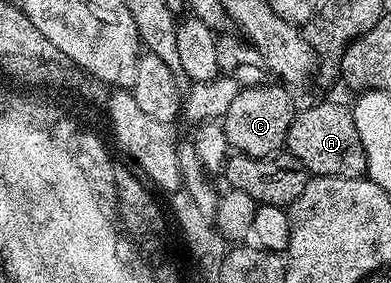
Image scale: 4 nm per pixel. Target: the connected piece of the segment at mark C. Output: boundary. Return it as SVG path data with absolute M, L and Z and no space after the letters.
M270 85L239 89L236 100L232 100L228 112L220 119L224 136L228 136L231 151L253 158L267 158L269 154L277 154L285 147L288 128L296 113L296 105L294 106L294 98L285 85Z

